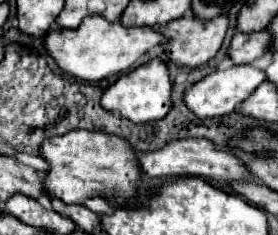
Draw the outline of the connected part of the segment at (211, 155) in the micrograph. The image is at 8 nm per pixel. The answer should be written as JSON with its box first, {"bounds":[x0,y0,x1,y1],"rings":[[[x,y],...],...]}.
{"bounds":[138,138,250,180],"rings":[[[182,138],[182,140],[172,140],[166,142],[164,146],[144,152],[138,158],[142,174],[150,178],[164,178],[164,176],[198,176],[198,178],[214,178],[214,180],[244,180],[250,178],[246,168],[242,168],[240,160],[232,156],[230,152],[218,150],[210,140],[206,138]]]}

